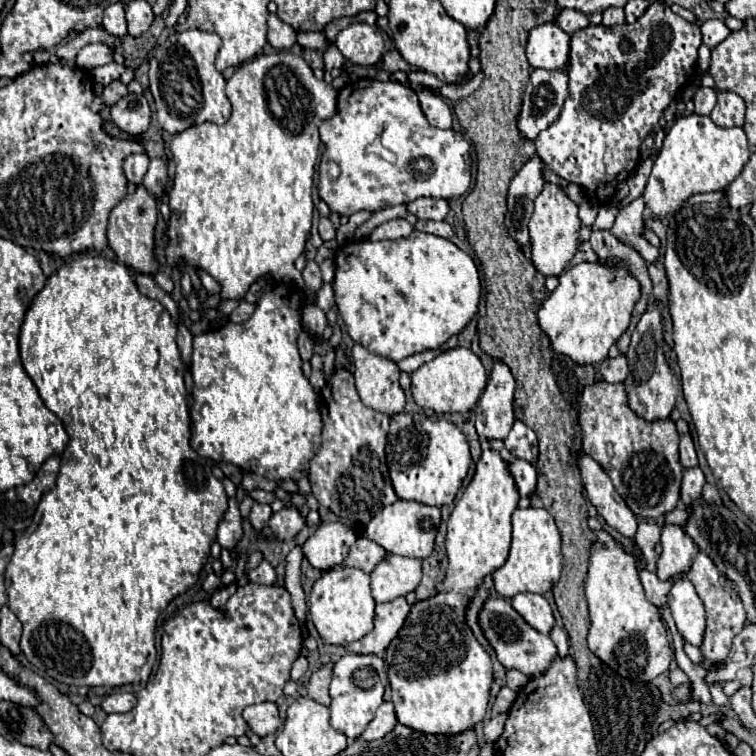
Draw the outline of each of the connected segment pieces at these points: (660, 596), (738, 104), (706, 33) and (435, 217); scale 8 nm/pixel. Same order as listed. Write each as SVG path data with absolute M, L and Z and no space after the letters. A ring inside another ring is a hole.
M646 569L640 571L640 579L642 579L644 591L646 591L646 599L656 607L668 607L668 593L670 593L670 589L674 585L674 579L660 581L656 577L656 573L650 573Z
M730 91L718 93L718 103L710 113L710 119L720 127L742 127L744 125L744 101L740 95Z
M708 19L700 23L700 31L702 31L702 41L704 45L708 45L710 49L716 47L718 43L722 43L722 39L726 39L730 35L730 29L724 25L724 21L720 19Z
M420 197L406 205L410 213L414 213L418 219L432 219L432 221L444 221L448 215L448 201L446 199L432 199L432 197Z

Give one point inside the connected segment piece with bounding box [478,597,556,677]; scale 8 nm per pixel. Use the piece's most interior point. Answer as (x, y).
(517, 645)

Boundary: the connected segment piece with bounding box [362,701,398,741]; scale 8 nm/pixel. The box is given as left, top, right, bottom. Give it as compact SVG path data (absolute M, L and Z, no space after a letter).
M390 701L382 703L382 707L378 707L376 717L368 723L366 731L362 733L364 741L374 741L374 739L382 739L386 733L390 733L396 727L396 711L394 705Z

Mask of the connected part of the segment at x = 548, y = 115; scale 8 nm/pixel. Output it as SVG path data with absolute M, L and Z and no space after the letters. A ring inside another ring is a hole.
M534 69L524 93L524 105L518 117L518 129L522 137L536 139L542 129L546 129L554 119L568 95L568 75L566 71Z

